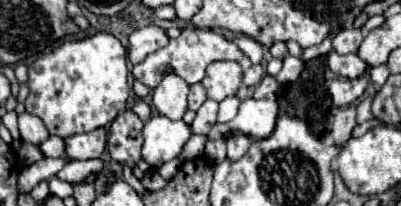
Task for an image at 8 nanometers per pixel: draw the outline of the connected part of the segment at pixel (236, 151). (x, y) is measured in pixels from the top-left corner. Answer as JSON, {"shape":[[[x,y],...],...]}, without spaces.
{"shape":[[[230,135],[230,137],[226,137],[226,143],[228,143],[228,159],[236,161],[248,151],[250,137],[248,135]]]}

